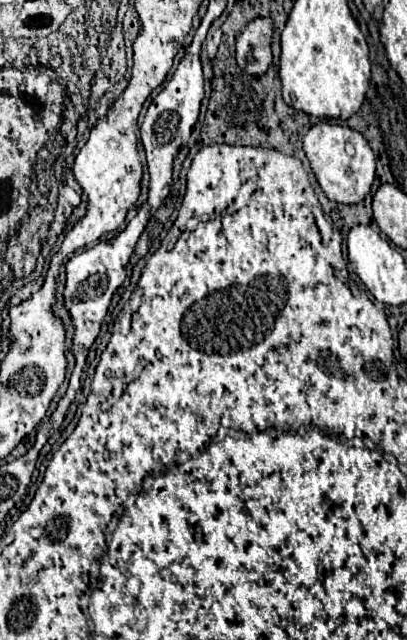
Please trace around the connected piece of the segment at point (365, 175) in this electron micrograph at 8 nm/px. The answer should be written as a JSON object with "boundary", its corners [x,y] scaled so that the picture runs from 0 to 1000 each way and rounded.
{"boundary":[[[779,192],[744,214],[744,236],[808,314],[872,320],[907,305],[921,283],[921,242],[892,211],[862,205],[857,198]]]}

